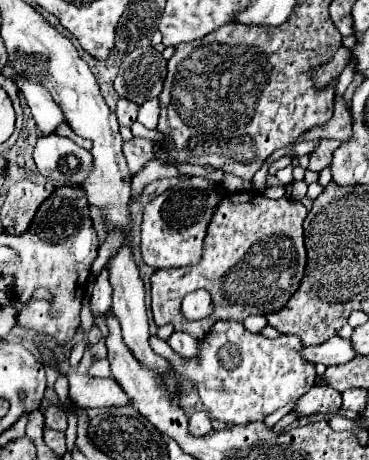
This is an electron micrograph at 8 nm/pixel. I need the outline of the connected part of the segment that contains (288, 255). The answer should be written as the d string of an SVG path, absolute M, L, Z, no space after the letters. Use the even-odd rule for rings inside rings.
M232 193L226 195L220 209L216 209L216 215L212 217L212 223L208 227L208 239L204 239L204 259L198 265L192 267L178 267L178 269L156 269L150 277L152 283L152 315L154 323L166 325L172 323L176 331L184 331L192 335L194 339L202 339L202 335L208 333L208 327L212 325L212 319L224 319L224 321L244 321L250 315L268 315L274 311L280 311L286 301L298 291L300 281L304 277L306 269L306 247L304 247L304 229L302 221L306 217L306 207L300 201L292 201L288 197L282 199L266 199L260 197L260 193ZM194 289L206 289L212 295L214 315L212 319L202 321L186 321L180 315L180 303L188 291Z

